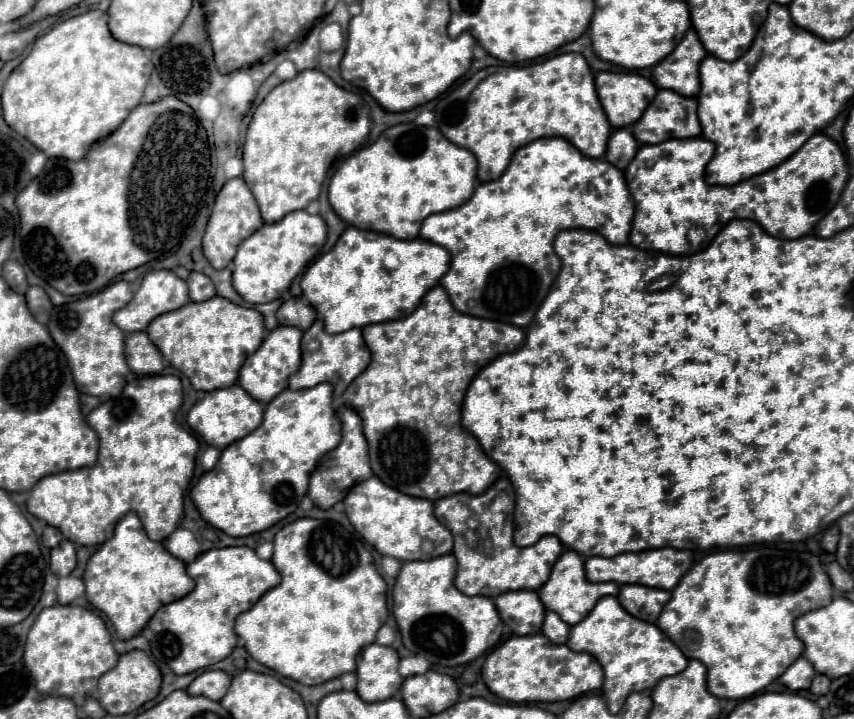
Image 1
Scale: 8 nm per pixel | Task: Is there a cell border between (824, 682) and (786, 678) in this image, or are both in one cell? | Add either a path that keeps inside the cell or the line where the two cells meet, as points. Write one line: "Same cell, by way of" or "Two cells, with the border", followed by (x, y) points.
Two cells, with the border (808, 691), (811, 688), (813, 679), (815, 678), (816, 674)

